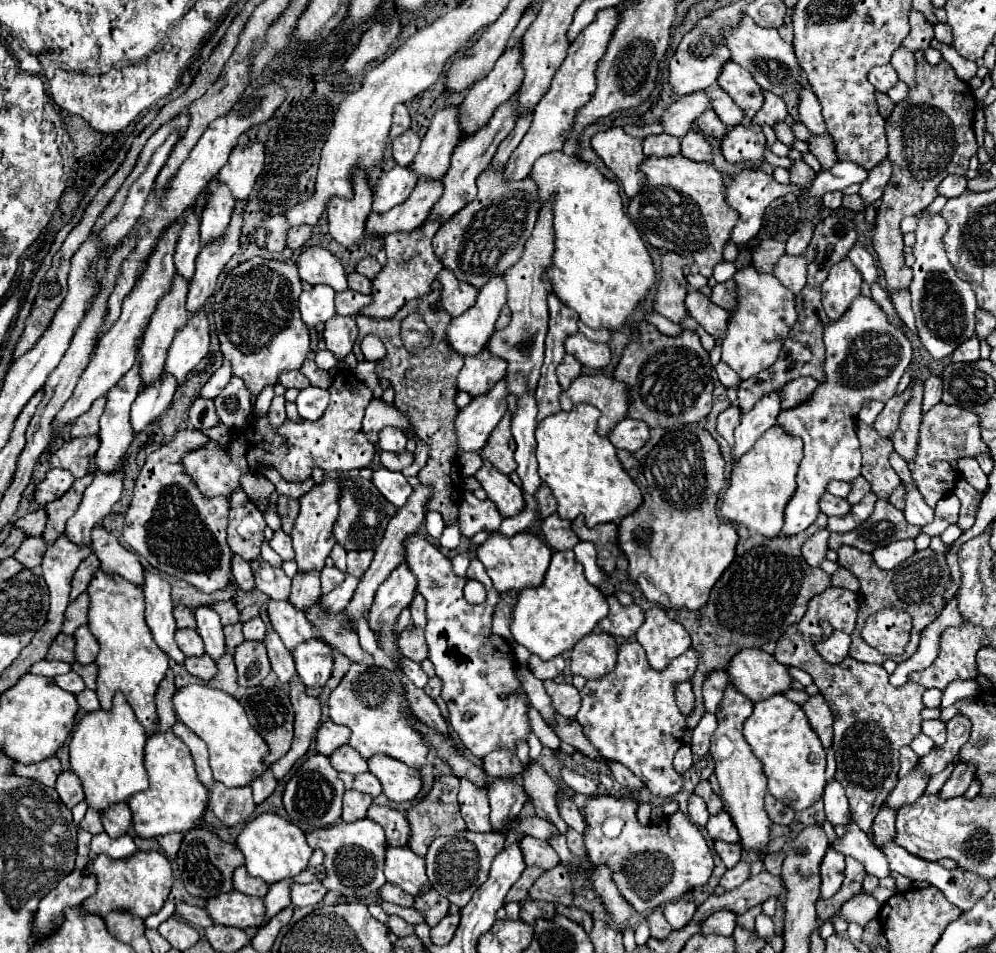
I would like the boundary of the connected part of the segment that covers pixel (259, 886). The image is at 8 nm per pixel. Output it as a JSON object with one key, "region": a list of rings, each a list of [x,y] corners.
{"region":[[[239,867],[235,873],[233,873],[233,887],[239,891],[239,893],[245,893],[245,895],[253,895],[253,897],[265,897],[267,895],[267,883],[257,879],[257,877],[251,877],[247,873],[245,867]]]}

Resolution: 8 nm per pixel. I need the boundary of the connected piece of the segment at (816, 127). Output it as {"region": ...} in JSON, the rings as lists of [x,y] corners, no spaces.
{"region":[[[809,87],[799,89],[799,117],[801,117],[801,123],[811,133],[815,133],[815,135],[827,133],[825,121],[823,121],[823,115],[821,115],[821,103]]]}

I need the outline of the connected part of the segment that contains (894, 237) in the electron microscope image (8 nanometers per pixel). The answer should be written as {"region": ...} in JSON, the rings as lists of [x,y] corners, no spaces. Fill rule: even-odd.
{"region":[[[919,61],[915,77],[917,85],[909,89],[909,97],[897,103],[893,113],[885,119],[889,141],[887,159],[893,165],[893,175],[889,185],[885,185],[885,193],[877,209],[873,247],[885,271],[889,293],[895,289],[907,289],[911,285],[911,267],[905,265],[903,233],[899,233],[901,217],[917,215],[927,205],[931,205],[931,201],[939,195],[937,185],[951,173],[965,175],[969,169],[969,159],[977,153],[977,141],[971,129],[977,103],[971,87],[957,79],[953,67],[947,61],[941,61],[935,67],[921,65]],[[911,107],[919,107],[919,111],[907,111]]]}

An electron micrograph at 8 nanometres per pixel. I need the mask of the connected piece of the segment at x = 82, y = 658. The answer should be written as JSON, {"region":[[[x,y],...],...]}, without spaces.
{"region":[[[83,625],[75,631],[75,639],[77,639],[77,649],[75,649],[75,663],[81,663],[81,665],[87,665],[87,663],[93,663],[99,649],[97,649],[97,641],[95,637],[91,635],[89,627]]]}

